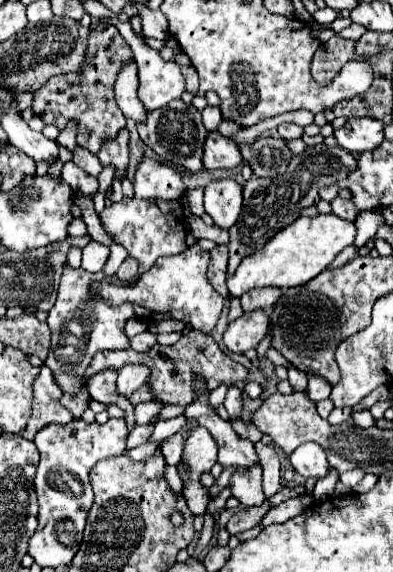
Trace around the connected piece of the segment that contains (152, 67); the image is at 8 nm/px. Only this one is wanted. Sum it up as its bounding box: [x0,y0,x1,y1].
[113,21,185,111]

